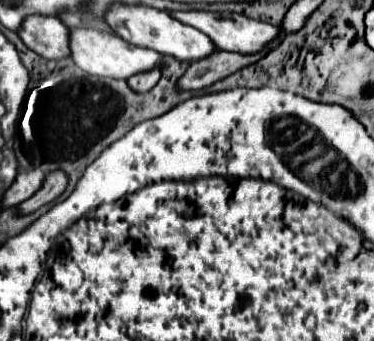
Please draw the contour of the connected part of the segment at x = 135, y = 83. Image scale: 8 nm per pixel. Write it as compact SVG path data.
M153 69L153 71L147 71L147 73L141 73L141 75L133 75L131 79L127 79L129 87L133 91L139 91L139 93L147 93L155 87L155 83L159 81L161 77L161 71L159 69Z

